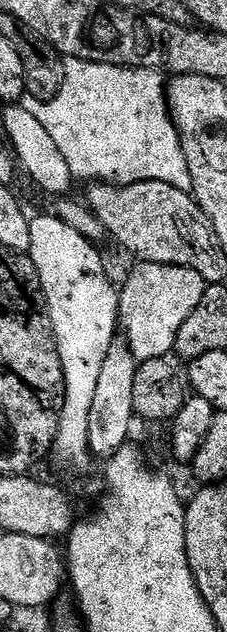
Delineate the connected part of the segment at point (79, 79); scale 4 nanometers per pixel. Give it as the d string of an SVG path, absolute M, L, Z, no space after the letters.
M66 58L65 63L66 75L58 95L51 102L41 102L27 97L24 105L52 135L52 141L56 143L56 148L60 148L64 160L68 160L68 168L72 168L75 179L87 178L87 183L111 186L163 182L187 192L193 191L188 160L182 151L178 129L174 127L174 122L170 118L170 107L166 105L166 86L162 71L132 70L85 62L79 58Z

